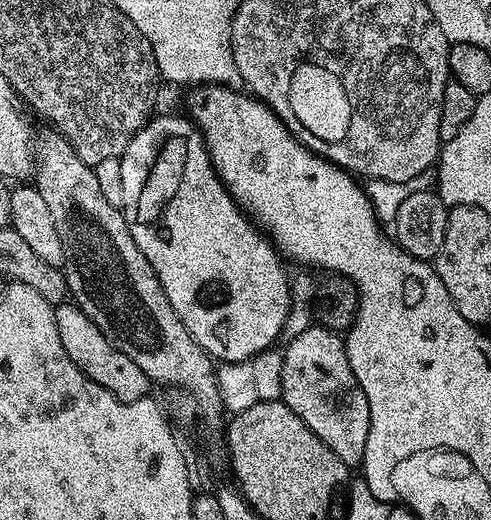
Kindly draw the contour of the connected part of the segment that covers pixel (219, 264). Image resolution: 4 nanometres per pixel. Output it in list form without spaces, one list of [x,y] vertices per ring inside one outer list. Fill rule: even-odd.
[[[153,115],[148,123],[143,124],[130,138],[130,146],[126,146],[124,155],[120,157],[122,166],[122,202],[123,214],[128,223],[130,234],[134,242],[138,245],[138,250],[146,254],[146,262],[158,274],[158,282],[162,282],[162,290],[166,290],[166,298],[170,298],[170,306],[174,306],[174,314],[182,318],[182,326],[190,330],[194,342],[206,350],[213,361],[229,364],[230,362],[251,361],[252,357],[259,352],[273,347],[281,339],[286,316],[292,305],[292,285],[290,275],[284,269],[285,261],[271,239],[253,221],[247,212],[236,203],[236,199],[230,195],[227,186],[220,180],[220,175],[216,172],[216,167],[212,165],[212,159],[208,153],[208,148],[204,144],[204,135],[199,128],[192,123],[187,115],[184,116],[159,116]]]

